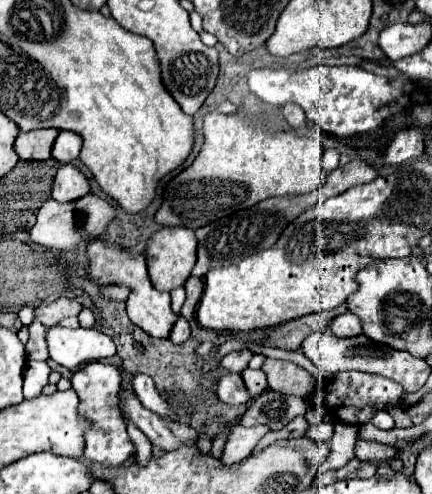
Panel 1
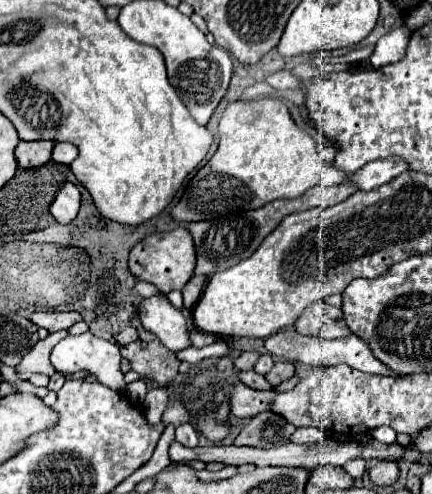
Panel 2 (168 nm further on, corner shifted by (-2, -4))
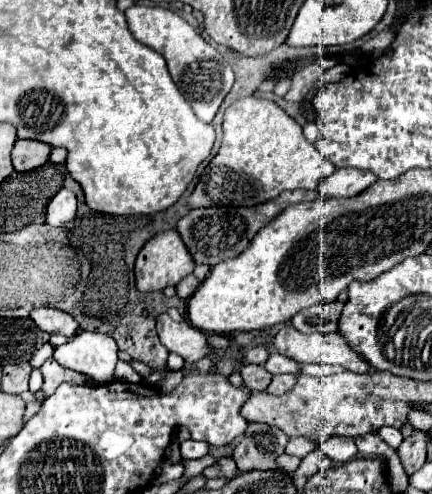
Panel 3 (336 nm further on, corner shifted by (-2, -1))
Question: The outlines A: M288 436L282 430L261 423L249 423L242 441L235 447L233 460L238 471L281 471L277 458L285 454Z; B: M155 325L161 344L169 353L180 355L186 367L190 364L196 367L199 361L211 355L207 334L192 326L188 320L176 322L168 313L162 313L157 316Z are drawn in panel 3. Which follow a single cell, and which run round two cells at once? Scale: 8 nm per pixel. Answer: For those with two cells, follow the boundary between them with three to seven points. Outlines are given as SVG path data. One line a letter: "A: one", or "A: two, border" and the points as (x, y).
A: one
B: one

